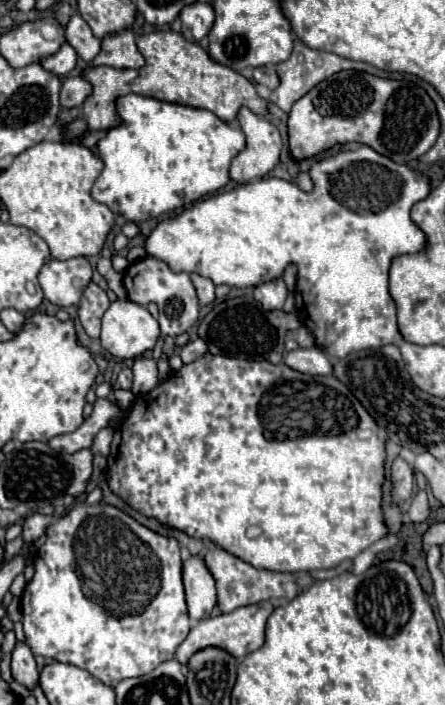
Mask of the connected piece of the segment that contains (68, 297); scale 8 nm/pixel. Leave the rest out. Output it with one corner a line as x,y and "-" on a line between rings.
87,258
51,260
45,264
39,276
39,284
45,298
57,308
77,306
83,290
91,284
93,268

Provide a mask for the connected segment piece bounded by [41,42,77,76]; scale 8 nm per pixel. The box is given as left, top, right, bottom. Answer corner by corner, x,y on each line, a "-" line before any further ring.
65,42
61,46
61,52
53,54
53,56
47,56
45,60
41,60
41,64
43,64
45,70
49,70
57,76
67,76
77,64
77,52

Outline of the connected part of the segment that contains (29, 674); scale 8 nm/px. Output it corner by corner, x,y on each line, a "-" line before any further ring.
17,642
17,646
15,646
11,670
13,670
13,678
19,684
23,684
27,688
37,686
39,670
37,670
37,664
35,664
35,656
25,642

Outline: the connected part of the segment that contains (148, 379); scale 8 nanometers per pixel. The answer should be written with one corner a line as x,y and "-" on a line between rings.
137,358
133,364
133,388
135,396
143,396
159,384
157,362
153,358

